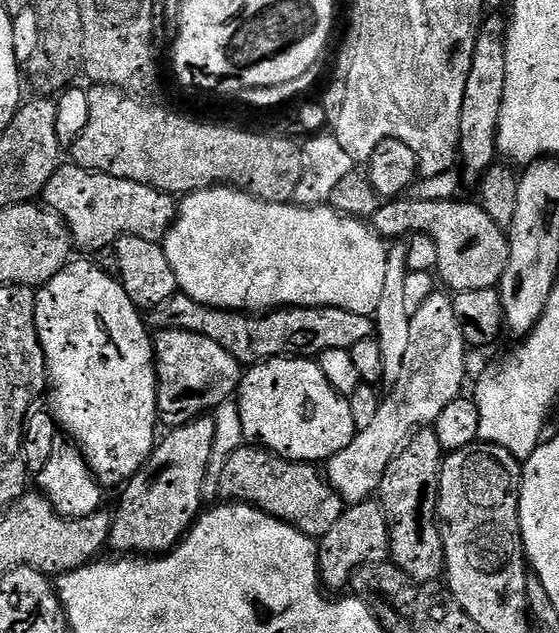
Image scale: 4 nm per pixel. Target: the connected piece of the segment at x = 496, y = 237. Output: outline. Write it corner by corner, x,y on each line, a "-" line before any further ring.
405,196
383,201
375,212
372,225
383,239
402,240
412,234
427,233
436,240
438,270
450,274
446,282
454,292
493,290
508,268
510,240
507,231
477,201
461,200
412,203

